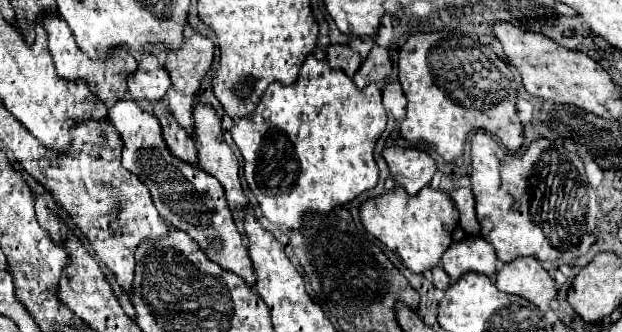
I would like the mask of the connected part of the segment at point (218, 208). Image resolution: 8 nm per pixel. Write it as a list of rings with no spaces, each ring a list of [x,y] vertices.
[[[119,99],[115,105],[111,105],[107,119],[123,139],[121,165],[145,183],[159,215],[167,221],[167,225],[191,235],[211,261],[221,263],[223,269],[241,275],[249,285],[253,285],[255,277],[251,259],[243,237],[233,223],[231,211],[227,209],[221,183],[197,165],[181,163],[181,159],[177,159],[169,147],[165,147],[157,117],[149,111],[143,111],[133,99]]]

